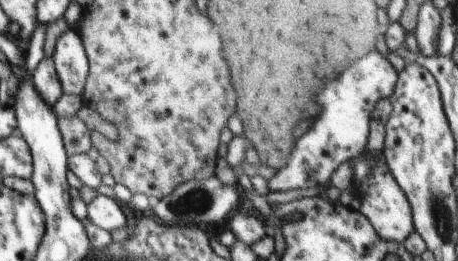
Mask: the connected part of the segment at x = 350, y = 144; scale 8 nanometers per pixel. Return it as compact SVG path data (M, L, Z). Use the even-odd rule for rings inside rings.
M378 50L356 61L340 79L328 83L320 93L322 113L318 123L300 139L296 139L288 163L268 180L269 191L310 189L330 185L330 176L344 161L354 161L364 153L368 139L370 113L376 103L390 97L395 90L399 73L386 56Z

